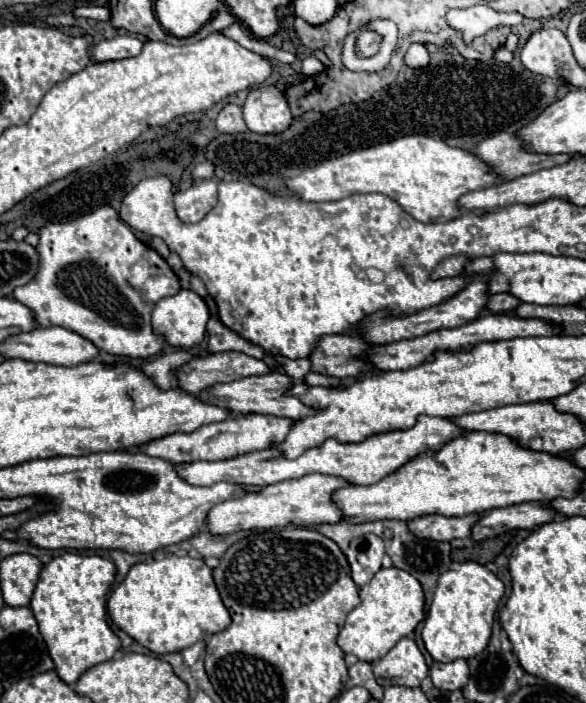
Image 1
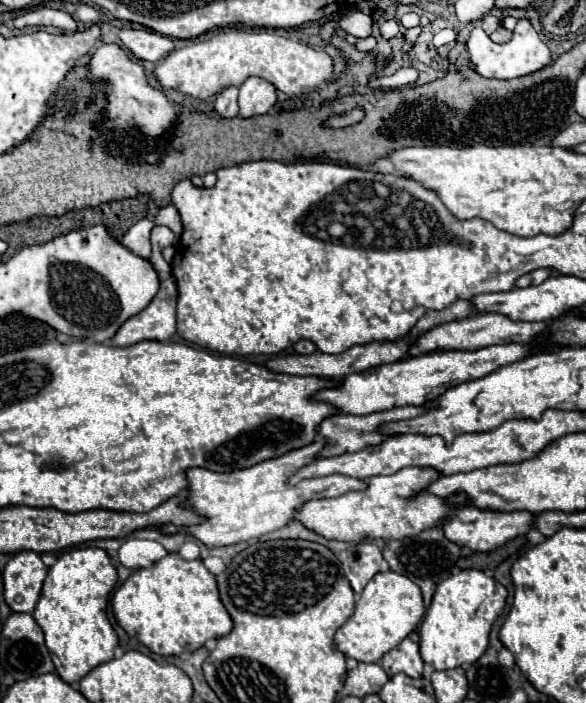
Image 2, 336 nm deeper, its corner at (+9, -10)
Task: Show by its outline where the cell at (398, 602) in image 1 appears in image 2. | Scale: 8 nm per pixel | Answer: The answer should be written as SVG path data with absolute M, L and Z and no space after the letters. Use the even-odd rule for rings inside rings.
M391 570L379 572L363 588L353 616L337 630L335 644L345 656L355 658L357 662L379 662L385 652L393 650L409 632L415 630L423 614L425 604L417 584Z

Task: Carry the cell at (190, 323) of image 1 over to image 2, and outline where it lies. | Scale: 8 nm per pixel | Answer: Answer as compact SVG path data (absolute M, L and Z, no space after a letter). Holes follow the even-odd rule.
M173 278L161 282L159 292L139 314L131 316L121 324L117 334L111 338L113 346L133 346L141 340L169 340L177 330L177 286Z

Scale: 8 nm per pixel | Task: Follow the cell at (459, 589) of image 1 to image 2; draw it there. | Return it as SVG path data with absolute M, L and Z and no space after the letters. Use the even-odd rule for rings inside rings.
M463 570L443 580L421 624L421 658L435 670L449 670L461 664L477 662L489 646L493 622L505 608L507 590L495 578L481 570Z

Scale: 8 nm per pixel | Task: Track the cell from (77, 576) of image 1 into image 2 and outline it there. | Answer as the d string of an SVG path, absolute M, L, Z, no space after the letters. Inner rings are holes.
M73 548L59 556L49 568L41 598L35 606L35 620L43 628L45 644L57 674L67 684L77 684L89 670L109 662L117 646L117 632L107 618L107 602L117 584L117 568L101 548Z

